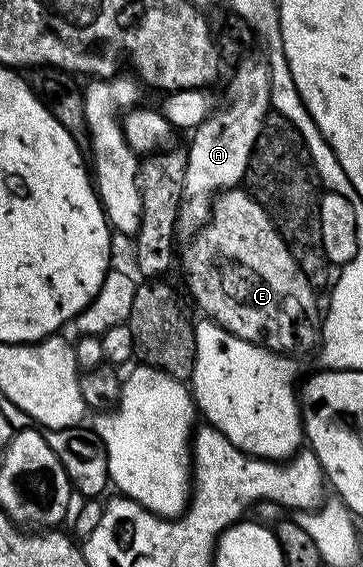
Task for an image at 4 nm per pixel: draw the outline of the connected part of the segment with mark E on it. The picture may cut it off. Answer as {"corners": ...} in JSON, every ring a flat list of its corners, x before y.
{"corners":[[245,189,223,191,215,198,210,217,193,232,190,244,182,251,182,271,186,274,186,287,201,314,218,323,228,333,240,337,257,347,287,357,301,351,315,350,320,339,320,303,314,300,316,289,300,273,288,245,280,237,268,213]]}

